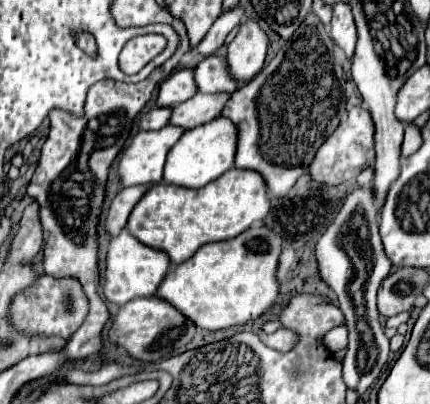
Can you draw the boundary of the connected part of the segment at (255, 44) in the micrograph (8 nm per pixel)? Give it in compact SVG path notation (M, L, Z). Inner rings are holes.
M243 21L237 37L227 47L227 69L233 81L253 79L265 63L269 39L255 21Z

